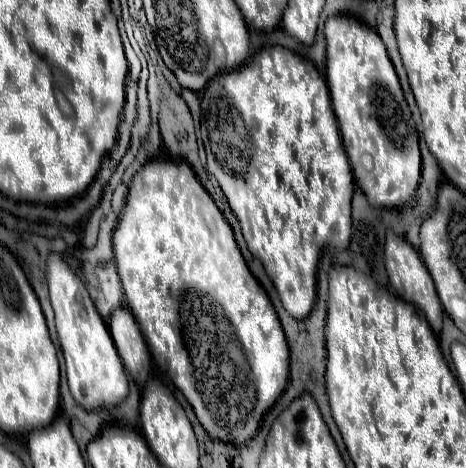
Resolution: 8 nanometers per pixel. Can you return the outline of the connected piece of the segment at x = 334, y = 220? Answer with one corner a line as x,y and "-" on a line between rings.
279,45
265,47
265,49
257,51
257,57
253,61
249,61
247,65
237,67
235,71
225,75
223,79
215,77
207,85
203,99
201,99
201,137
203,137
203,143
205,143
205,151
207,151
209,173
219,181
231,209
235,211
235,215
241,223
243,237
247,241
249,251
253,253
255,259
259,259
263,263
263,267
265,267
267,275
271,277
287,313
291,317
299,319
299,321
307,319
311,309
313,309
313,303
315,303
317,261
319,261
321,249
325,249
327,245
335,245
337,249
345,249
349,245
349,239
351,239
351,197
353,197
353,191
355,191
355,181
353,181
353,171
349,169
349,159
347,159
345,149
341,145
341,135
339,135
337,119
335,119
335,113
333,113
333,107
331,107
327,83
321,79
317,67
311,61
307,61
307,59
299,57
297,53
293,53
285,47
279,47

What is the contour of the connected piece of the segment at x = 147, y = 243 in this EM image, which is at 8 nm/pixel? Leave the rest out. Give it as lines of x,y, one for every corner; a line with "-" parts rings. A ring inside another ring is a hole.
147,161
129,185
129,195
113,231
113,255
127,305
155,359
165,359
165,373
187,397
197,419
213,439
247,443
263,413
279,399
289,377
289,349
279,317
257,279
251,275
231,225
185,161

